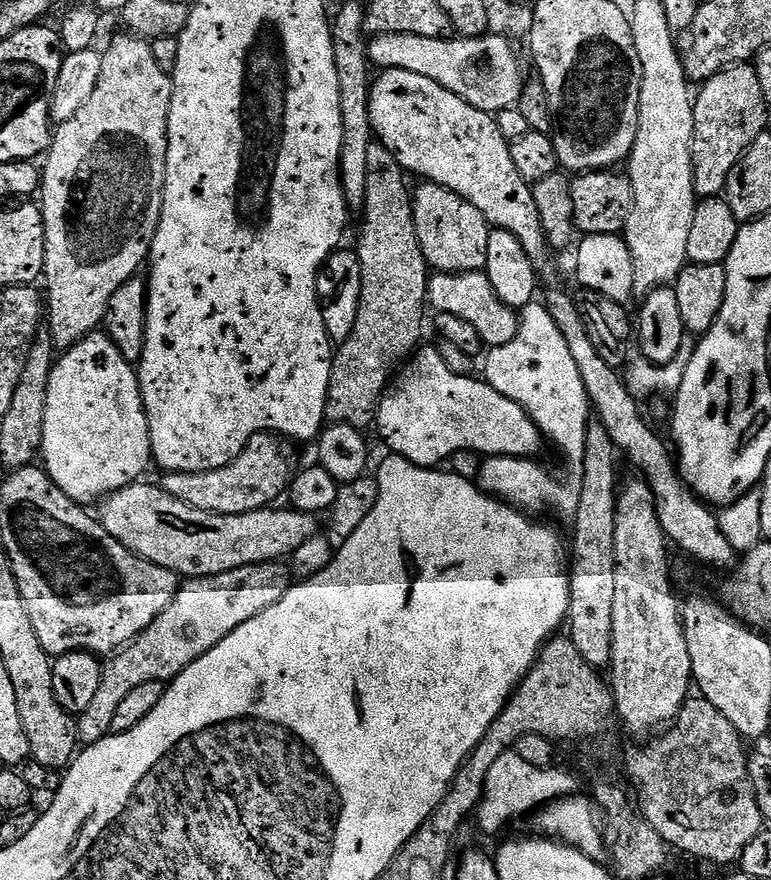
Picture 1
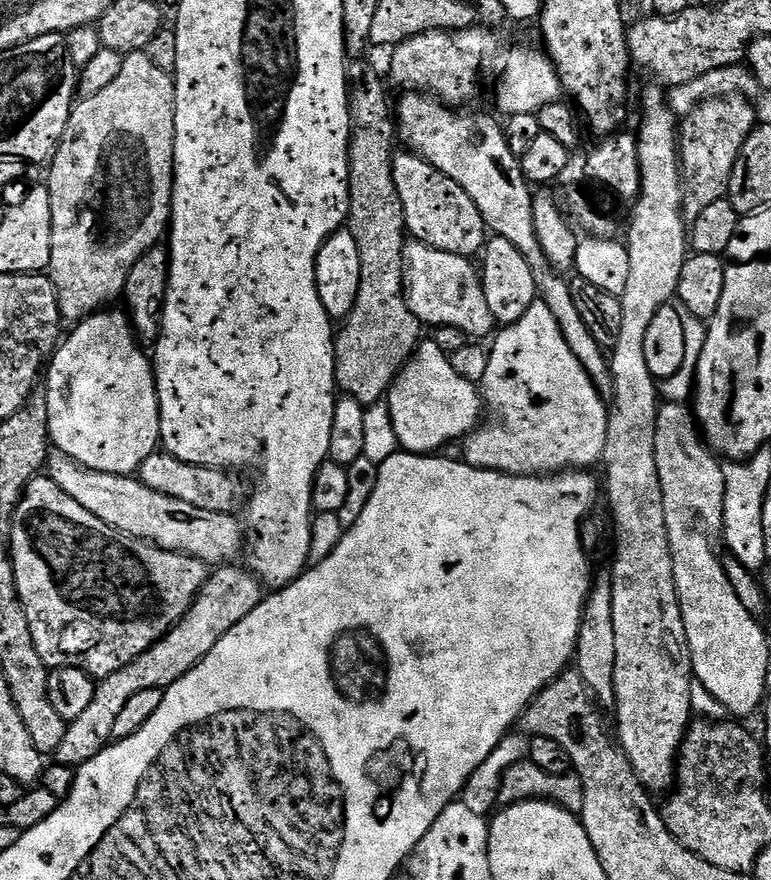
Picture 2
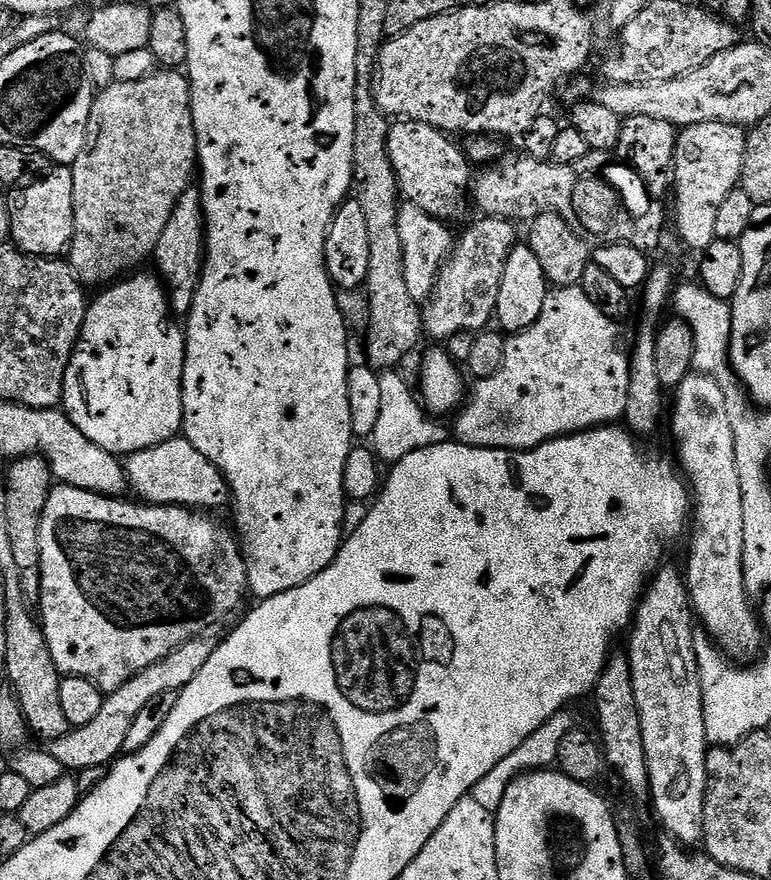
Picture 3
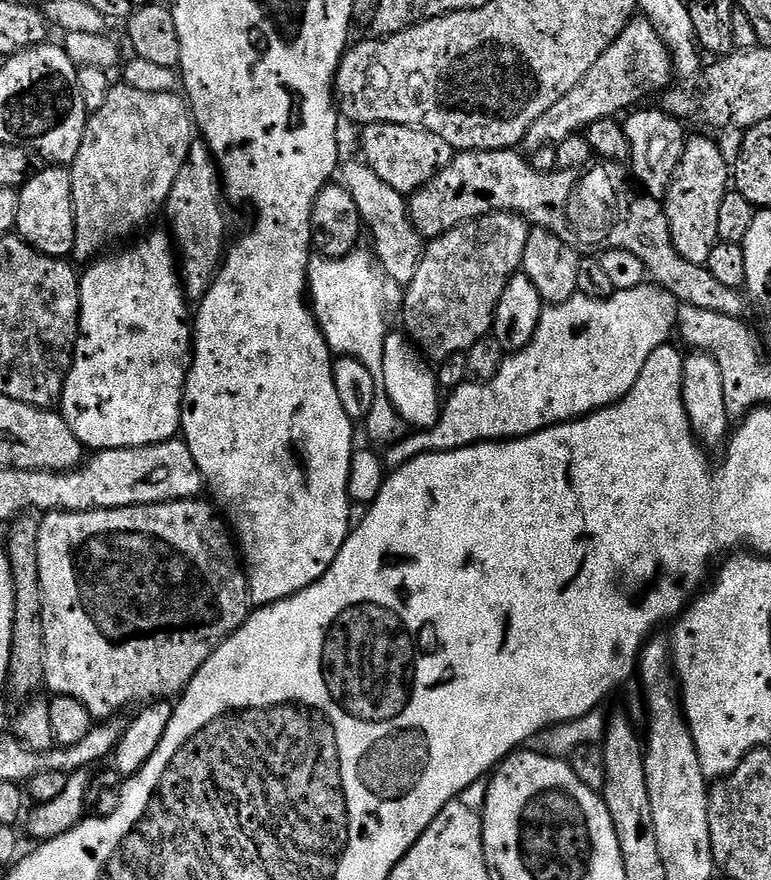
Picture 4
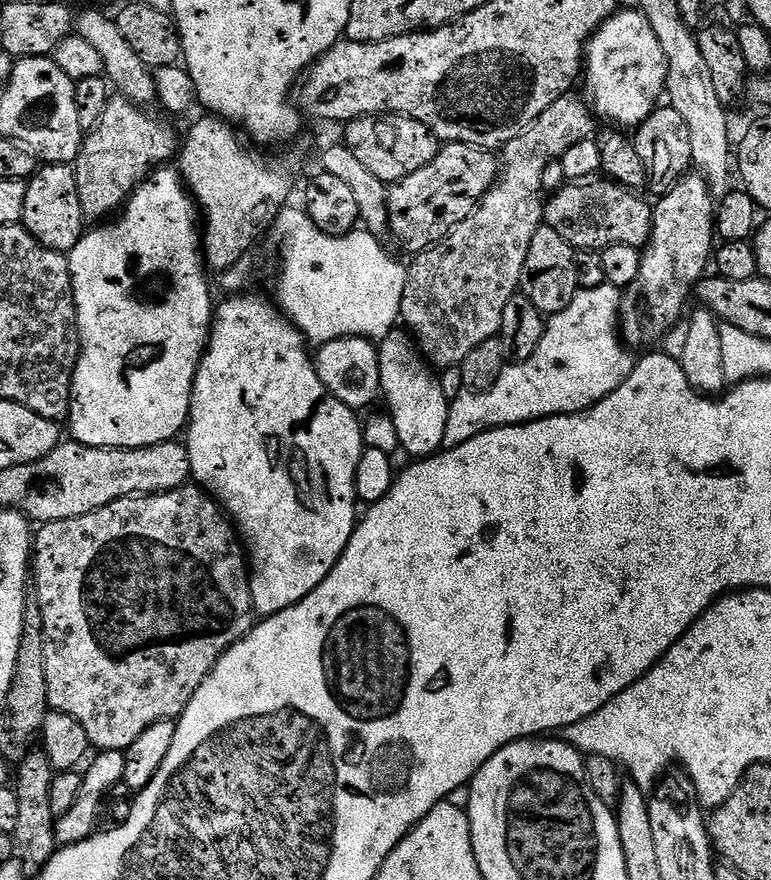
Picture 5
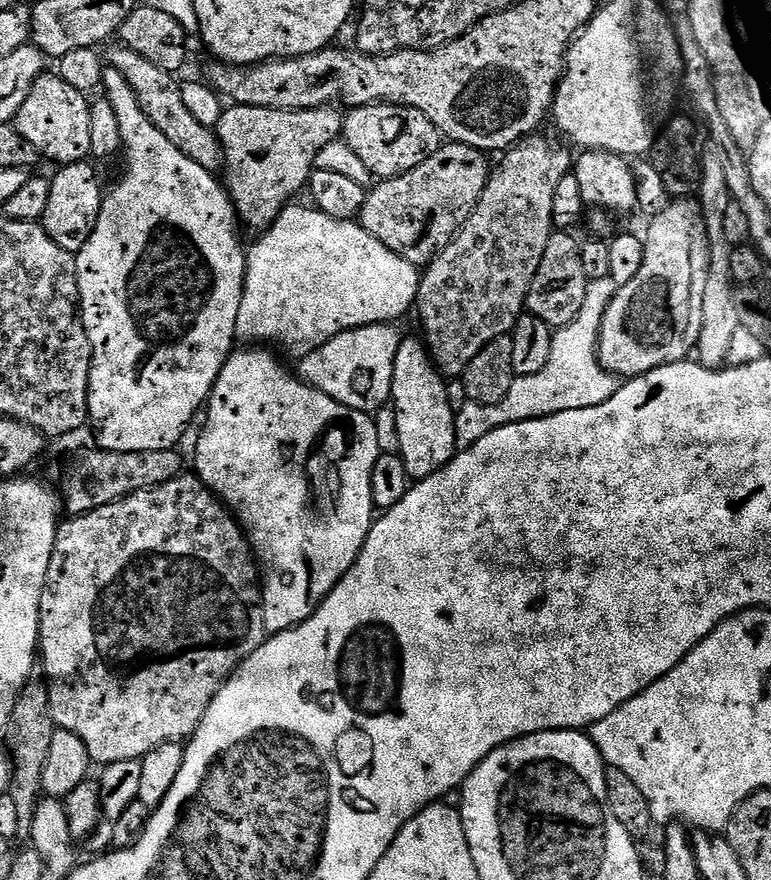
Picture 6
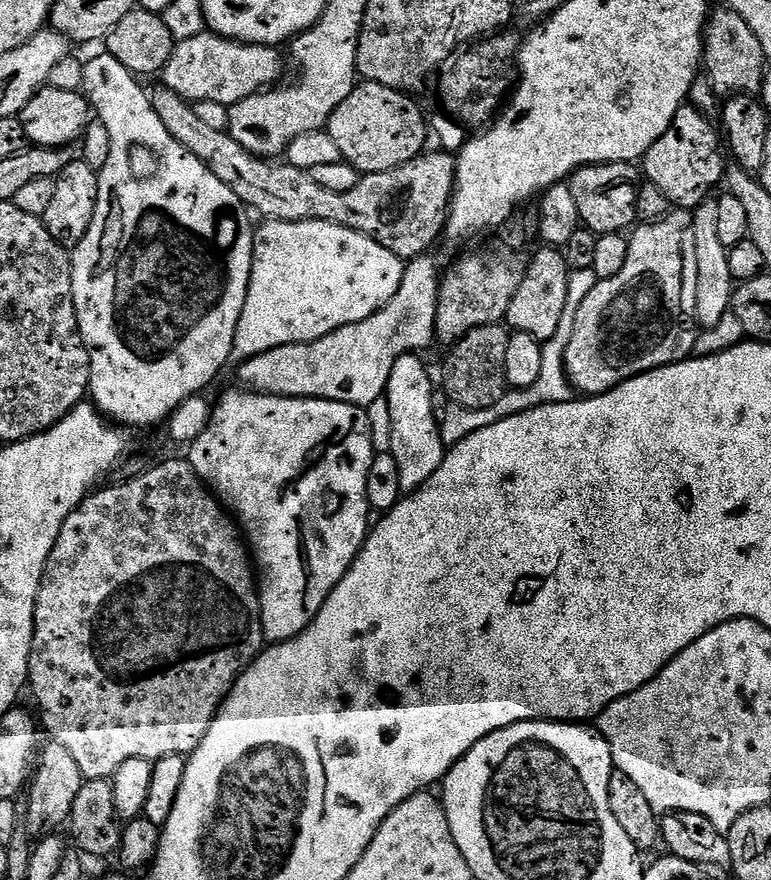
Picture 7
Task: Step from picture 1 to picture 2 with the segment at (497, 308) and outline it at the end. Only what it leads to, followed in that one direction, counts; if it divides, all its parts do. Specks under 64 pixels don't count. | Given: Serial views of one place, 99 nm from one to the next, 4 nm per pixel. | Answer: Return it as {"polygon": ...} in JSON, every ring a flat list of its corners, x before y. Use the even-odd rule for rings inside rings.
{"polygon":[[409,239,404,246,404,296,408,300,410,310,416,315,421,325,432,324,433,329,442,326,454,326,462,330,469,338,476,336,491,337,497,331,498,323,486,302,484,284,481,273,471,259,458,254,446,254,446,250,432,248,421,240]]}

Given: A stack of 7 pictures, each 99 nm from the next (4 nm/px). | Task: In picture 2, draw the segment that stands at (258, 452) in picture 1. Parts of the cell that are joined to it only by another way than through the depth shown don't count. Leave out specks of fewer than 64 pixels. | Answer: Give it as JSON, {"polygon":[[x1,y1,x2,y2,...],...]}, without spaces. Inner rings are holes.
{"polygon":[[157,450,152,453,150,458,146,458,146,462,142,462,138,479,150,488,150,490,158,490,158,494,166,494,170,498,178,498,178,502,190,502,190,506,198,506,198,510,210,510,211,512,227,512,235,513,236,507,241,507,242,501,246,496,246,488,236,484,236,480,231,471,223,468,207,468,205,464,191,464,190,462,182,462,178,458,174,458,170,453,163,450]]}

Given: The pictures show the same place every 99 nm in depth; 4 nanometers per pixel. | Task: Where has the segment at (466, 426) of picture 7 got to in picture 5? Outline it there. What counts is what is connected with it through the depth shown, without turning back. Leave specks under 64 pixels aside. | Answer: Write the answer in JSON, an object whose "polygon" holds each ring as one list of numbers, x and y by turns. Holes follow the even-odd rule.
{"polygon":[[605,283,597,288,580,288,574,302,566,306,566,310,547,317,542,342,538,342,538,350,530,354,530,358,521,364,509,363,502,370,498,382,484,392,471,390,461,391,461,396,453,395,448,405,446,418,446,438,444,448,455,448,458,443,456,437,456,419,460,411,468,412,468,436,477,436,495,428,505,428,511,424,528,424,531,420,544,420,548,416,575,416,578,412,585,412,593,408,602,398,614,394,626,378,635,370,637,357,626,347,618,329,620,326,620,306,622,303,621,289,613,284]]}

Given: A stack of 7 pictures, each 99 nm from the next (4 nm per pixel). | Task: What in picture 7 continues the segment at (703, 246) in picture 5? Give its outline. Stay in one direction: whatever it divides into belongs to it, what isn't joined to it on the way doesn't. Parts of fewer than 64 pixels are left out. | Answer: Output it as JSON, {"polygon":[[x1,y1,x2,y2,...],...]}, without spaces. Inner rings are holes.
{"polygon":[[673,210,664,220,640,224,628,236,626,266,614,278,597,280,594,290,576,308,574,334,570,334,564,355,564,369,573,389,584,396,600,396,638,374,689,359,698,335,697,298,698,258,694,255,692,212]]}

